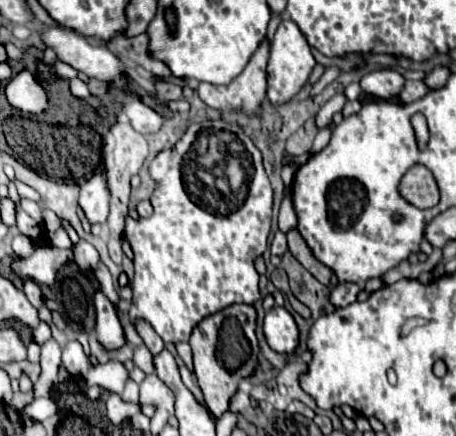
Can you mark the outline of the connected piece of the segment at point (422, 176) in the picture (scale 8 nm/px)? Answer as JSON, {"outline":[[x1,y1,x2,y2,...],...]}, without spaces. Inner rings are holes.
{"outline":[[414,165,406,171,398,185,398,193,418,209,434,207,440,199,436,179,424,165]]}

